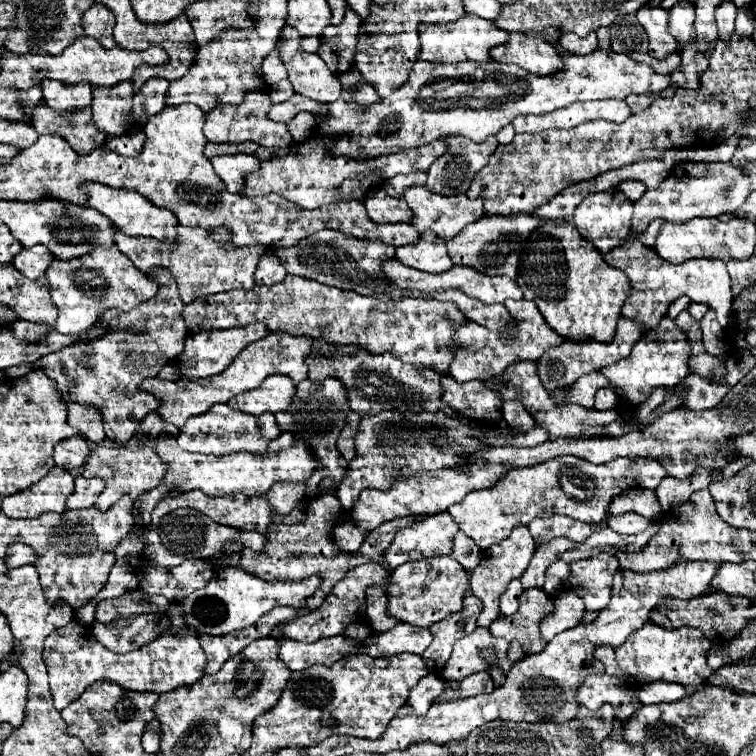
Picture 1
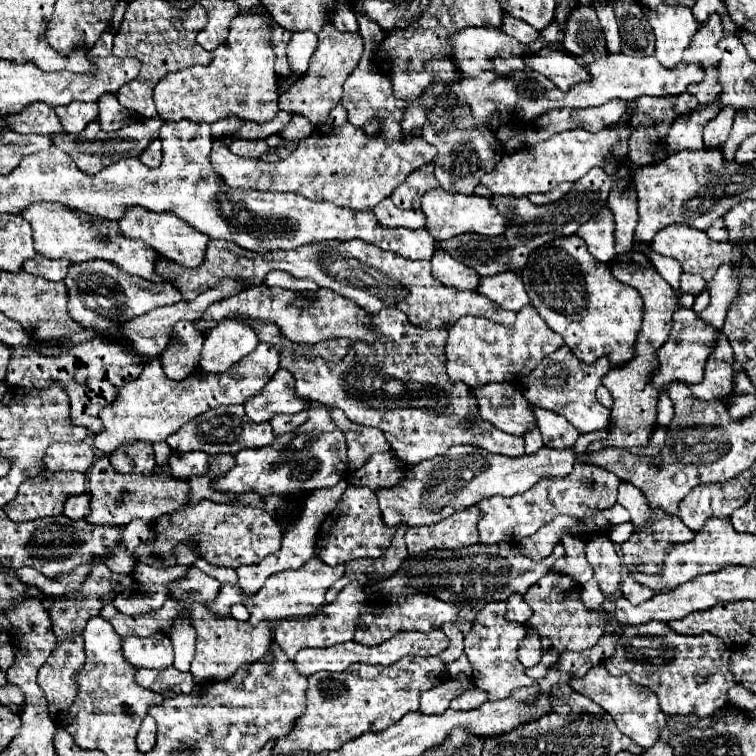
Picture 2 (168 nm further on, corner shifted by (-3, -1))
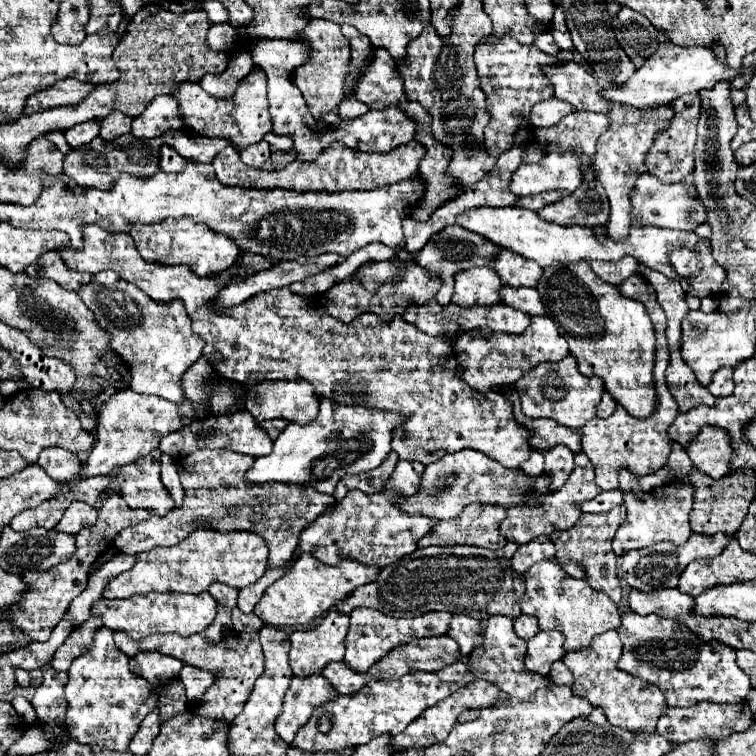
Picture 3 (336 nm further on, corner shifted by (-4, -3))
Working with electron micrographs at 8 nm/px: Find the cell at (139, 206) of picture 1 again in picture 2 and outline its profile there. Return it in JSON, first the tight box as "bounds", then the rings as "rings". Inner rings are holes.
{"bounds":[119,205,209,267],"rings":[[[133,205],[123,213],[123,217],[119,219],[119,227],[125,237],[139,239],[139,241],[147,243],[157,253],[169,257],[171,261],[175,261],[183,267],[197,267],[203,261],[203,253],[209,243],[207,235],[195,231],[191,225],[187,225],[183,219],[175,217],[173,213],[153,213],[153,211],[139,207],[139,205]]]}

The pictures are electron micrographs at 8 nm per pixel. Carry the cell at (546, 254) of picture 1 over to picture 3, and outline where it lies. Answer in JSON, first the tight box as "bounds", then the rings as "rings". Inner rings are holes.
{"bounds":[536,263,658,419],"rings":[[[588,263],[546,273],[536,289],[542,295],[546,315],[554,319],[560,335],[568,341],[570,355],[578,361],[578,371],[586,377],[600,377],[604,389],[628,415],[636,419],[650,417],[658,403],[652,375],[656,339],[648,315],[644,315],[644,307],[632,299],[624,299],[610,283],[596,279]]]}

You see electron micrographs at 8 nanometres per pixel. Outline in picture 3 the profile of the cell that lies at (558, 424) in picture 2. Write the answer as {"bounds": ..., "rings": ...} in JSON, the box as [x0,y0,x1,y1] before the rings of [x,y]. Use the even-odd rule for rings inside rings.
{"bounds":[544,447,574,493],"rings":[[[554,447],[552,451],[546,451],[544,453],[544,459],[546,459],[544,473],[550,477],[548,493],[554,493],[570,477],[570,473],[574,469],[574,455],[566,447]]]}

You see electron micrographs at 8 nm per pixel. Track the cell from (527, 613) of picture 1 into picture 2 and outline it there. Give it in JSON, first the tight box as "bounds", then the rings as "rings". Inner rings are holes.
{"bounds":[523,573,607,655],"rings":[[[547,573],[523,595],[533,609],[533,617],[527,621],[527,627],[531,627],[533,631],[537,631],[539,637],[543,637],[541,641],[543,653],[559,655],[561,651],[583,651],[595,645],[597,637],[603,635],[603,627],[607,623],[603,607],[591,611],[581,603],[579,595],[581,595],[581,585],[557,573]]]}

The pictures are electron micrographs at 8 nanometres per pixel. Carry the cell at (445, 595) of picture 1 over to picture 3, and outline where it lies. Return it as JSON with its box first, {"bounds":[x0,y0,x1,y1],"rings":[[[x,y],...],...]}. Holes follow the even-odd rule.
{"bounds":[344,607,452,673],"rings":[[[360,607],[360,609],[352,611],[352,615],[350,615],[350,629],[344,639],[344,645],[346,645],[344,663],[350,669],[354,669],[356,673],[366,673],[374,663],[378,663],[394,647],[406,645],[406,643],[410,643],[414,639],[422,639],[422,637],[444,635],[450,627],[450,619],[452,619],[452,615],[448,615],[448,613],[428,613],[428,615],[420,615],[414,619],[396,619],[396,617],[380,615],[378,611]]]}

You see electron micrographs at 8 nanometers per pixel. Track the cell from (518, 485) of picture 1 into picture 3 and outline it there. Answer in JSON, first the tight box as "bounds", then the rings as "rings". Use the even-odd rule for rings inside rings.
{"bounds":[502,453,602,545],"rings":[[[580,453],[576,455],[576,469],[572,471],[572,475],[568,477],[566,485],[562,489],[558,489],[556,493],[548,493],[548,495],[540,495],[528,503],[519,503],[516,507],[510,507],[508,509],[508,519],[504,519],[504,525],[502,525],[502,535],[506,539],[512,539],[520,545],[524,543],[530,543],[532,539],[540,537],[540,535],[552,535],[554,531],[564,531],[564,529],[570,529],[582,515],[580,511],[580,505],[582,501],[586,499],[592,499],[596,497],[596,493],[600,493],[602,489],[596,487],[596,481],[592,479],[592,475],[588,475],[588,471],[594,471],[594,465],[592,461]]]}

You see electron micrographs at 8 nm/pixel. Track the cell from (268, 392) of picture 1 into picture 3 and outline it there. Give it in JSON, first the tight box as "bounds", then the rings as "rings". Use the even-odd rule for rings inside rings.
{"bounds":[244,379,318,425],"rings":[[[296,379],[296,381],[262,381],[262,383],[258,383],[246,391],[244,405],[246,405],[246,411],[252,413],[256,423],[280,417],[280,419],[286,419],[292,423],[306,425],[306,423],[314,421],[318,415],[318,399],[316,399],[314,387],[302,379]]]}

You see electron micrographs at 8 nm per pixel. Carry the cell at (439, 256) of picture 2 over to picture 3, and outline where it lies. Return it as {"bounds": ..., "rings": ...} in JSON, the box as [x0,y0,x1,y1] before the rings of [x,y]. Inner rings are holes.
{"bounds":[452,267,500,307],"rings":[[[472,267],[456,275],[452,303],[458,307],[474,305],[498,305],[500,297],[500,277],[490,267]]]}

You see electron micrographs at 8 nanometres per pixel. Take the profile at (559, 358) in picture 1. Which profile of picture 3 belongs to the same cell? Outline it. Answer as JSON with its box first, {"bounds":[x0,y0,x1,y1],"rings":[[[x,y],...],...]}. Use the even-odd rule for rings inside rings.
{"bounds":[514,363,604,429],"rings":[[[538,363],[514,385],[514,389],[520,395],[520,401],[524,405],[522,411],[526,417],[548,417],[556,423],[564,423],[566,427],[576,429],[582,429],[588,419],[596,417],[596,407],[604,393],[602,379],[588,379],[576,369],[570,369],[566,375],[558,375],[554,363]]]}

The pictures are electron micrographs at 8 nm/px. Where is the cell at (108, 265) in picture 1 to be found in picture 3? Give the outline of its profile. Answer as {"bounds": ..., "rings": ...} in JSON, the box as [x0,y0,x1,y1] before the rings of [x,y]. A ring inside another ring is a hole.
{"bounds":[78,271,204,405],"rings":[[[114,271],[94,275],[94,281],[80,287],[78,295],[86,307],[96,315],[100,327],[112,335],[112,349],[128,363],[132,381],[130,389],[136,393],[158,395],[176,405],[182,405],[182,375],[202,355],[204,339],[192,331],[192,321],[182,303],[160,305],[132,283],[124,283]]]}

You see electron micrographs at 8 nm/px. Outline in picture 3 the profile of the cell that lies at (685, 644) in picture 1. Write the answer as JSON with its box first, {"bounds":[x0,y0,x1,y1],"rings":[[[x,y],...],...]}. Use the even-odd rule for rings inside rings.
{"bounds":[616,609,750,707],"rings":[[[628,609],[622,613],[622,625],[616,631],[624,643],[620,669],[656,685],[664,693],[668,707],[692,707],[700,701],[742,703],[750,691],[750,679],[736,665],[734,649],[700,639],[696,645],[696,635],[674,619],[642,617]]]}

